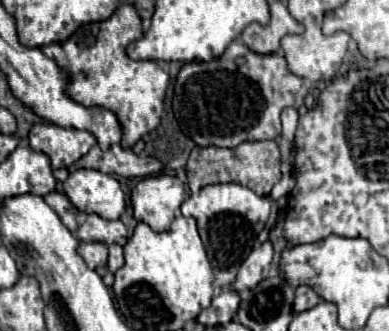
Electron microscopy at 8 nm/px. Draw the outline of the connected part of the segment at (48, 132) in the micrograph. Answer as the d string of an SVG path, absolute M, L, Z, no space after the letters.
M36 123L30 129L28 139L34 151L42 151L50 157L54 169L70 167L74 161L86 155L92 145L96 145L92 133L80 129L64 129L52 123Z

